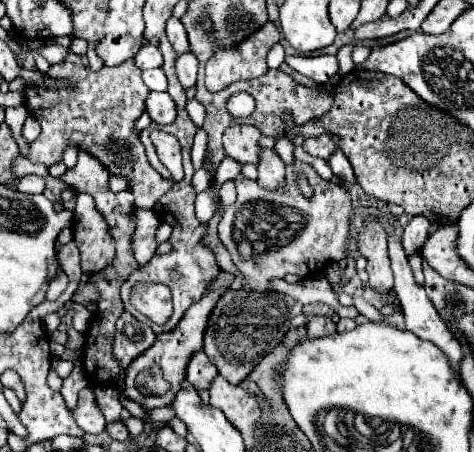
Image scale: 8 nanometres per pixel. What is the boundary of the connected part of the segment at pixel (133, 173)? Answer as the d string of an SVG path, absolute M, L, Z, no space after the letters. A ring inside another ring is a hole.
M69 51L61 63L55 63L49 69L51 77L65 77L75 83L75 89L27 87L25 107L41 123L41 135L29 145L27 159L31 163L49 167L59 163L65 147L73 143L97 157L109 169L109 173L123 173L131 185L131 193L135 195L135 205L151 209L171 189L173 183L165 181L147 163L145 149L133 129L135 119L139 119L139 115L145 111L143 103L149 93L141 79L141 71L135 69L133 59L127 59L115 67L103 67L99 71L89 71L83 61L85 57Z

